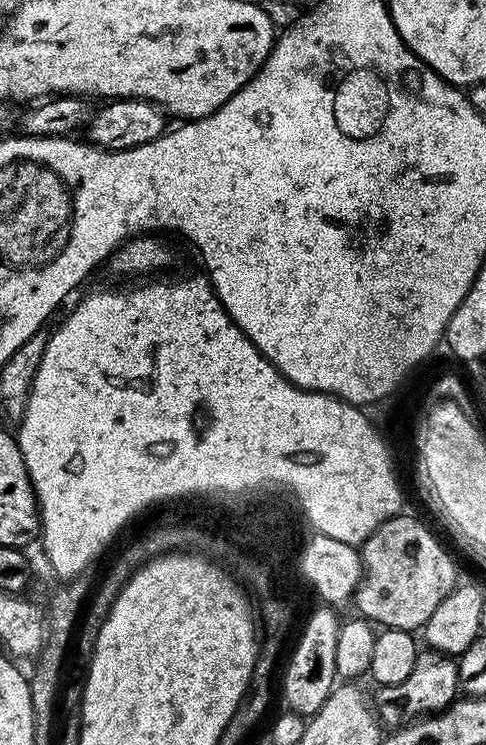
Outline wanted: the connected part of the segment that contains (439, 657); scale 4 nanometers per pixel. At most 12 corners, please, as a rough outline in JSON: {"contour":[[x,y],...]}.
{"contour":[[420,650],[406,682],[379,689],[378,719],[400,726],[457,699],[460,670]]}

